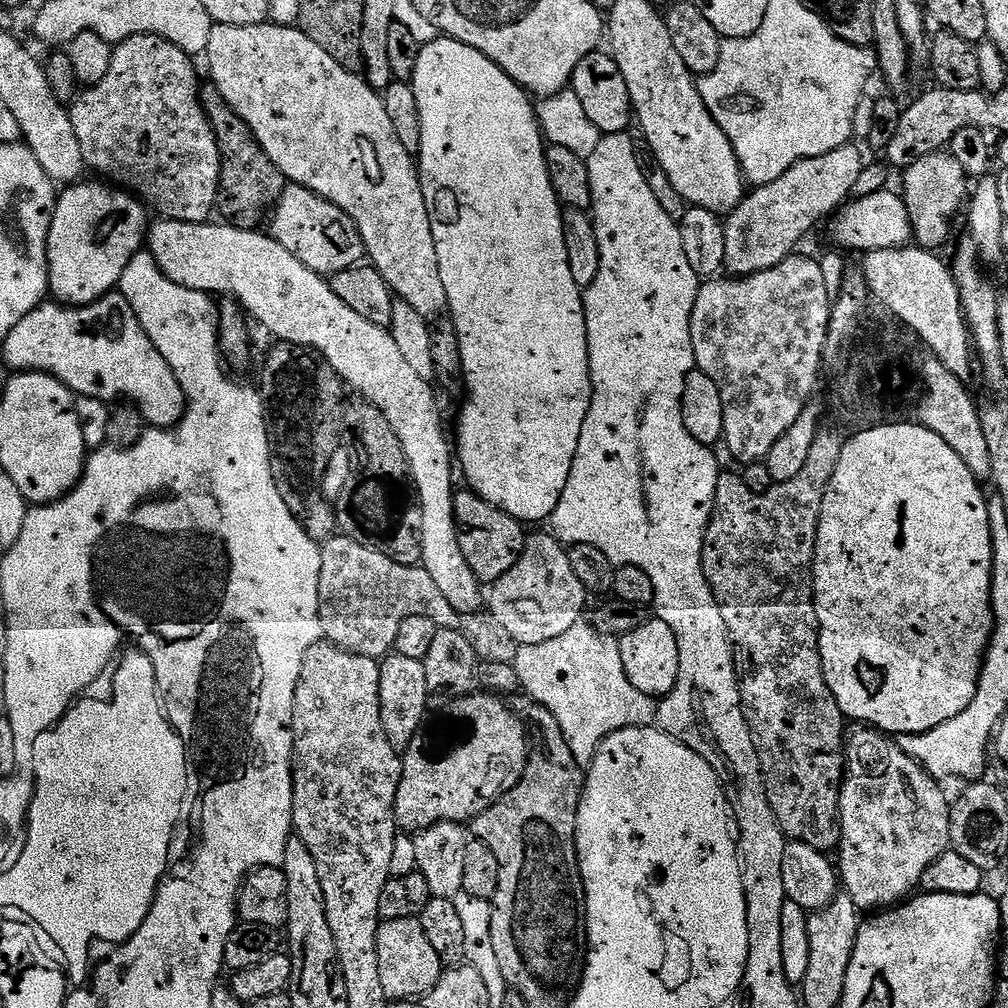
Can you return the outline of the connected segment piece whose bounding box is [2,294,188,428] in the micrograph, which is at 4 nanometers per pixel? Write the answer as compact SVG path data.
M109 294L83 306L61 306L56 302L45 302L26 314L26 318L22 318L22 322L18 322L18 326L14 326L14 330L3 337L2 344L4 360L12 367L13 373L45 372L55 380L61 380L76 396L92 396L105 402L115 401L117 397L123 398L140 409L141 416L151 427L175 428L188 408L188 399L184 396L174 370L170 370L166 358L158 354L154 342L150 342L122 295Z

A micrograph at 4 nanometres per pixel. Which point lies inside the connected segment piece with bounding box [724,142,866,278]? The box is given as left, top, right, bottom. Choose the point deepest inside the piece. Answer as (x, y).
(771, 221)

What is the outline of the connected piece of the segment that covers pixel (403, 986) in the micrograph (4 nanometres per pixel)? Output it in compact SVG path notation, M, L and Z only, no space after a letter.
M415 915L410 918L385 920L378 930L378 970L382 977L382 990L386 990L389 1001L417 1000L436 988L442 975L442 965L434 946L426 939Z

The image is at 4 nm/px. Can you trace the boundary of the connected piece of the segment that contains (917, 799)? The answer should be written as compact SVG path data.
M857 727L857 732L849 731L846 736L846 763L844 765L844 782L840 786L840 864L838 860L838 876L842 881L843 891L852 899L854 906L861 913L868 914L873 910L887 910L899 905L905 898L911 897L920 888L922 874L937 860L943 852L949 851L952 839L950 838L950 800L944 797L941 781L929 774L917 760L910 758L900 748L895 739L889 738L885 733L871 727Z

